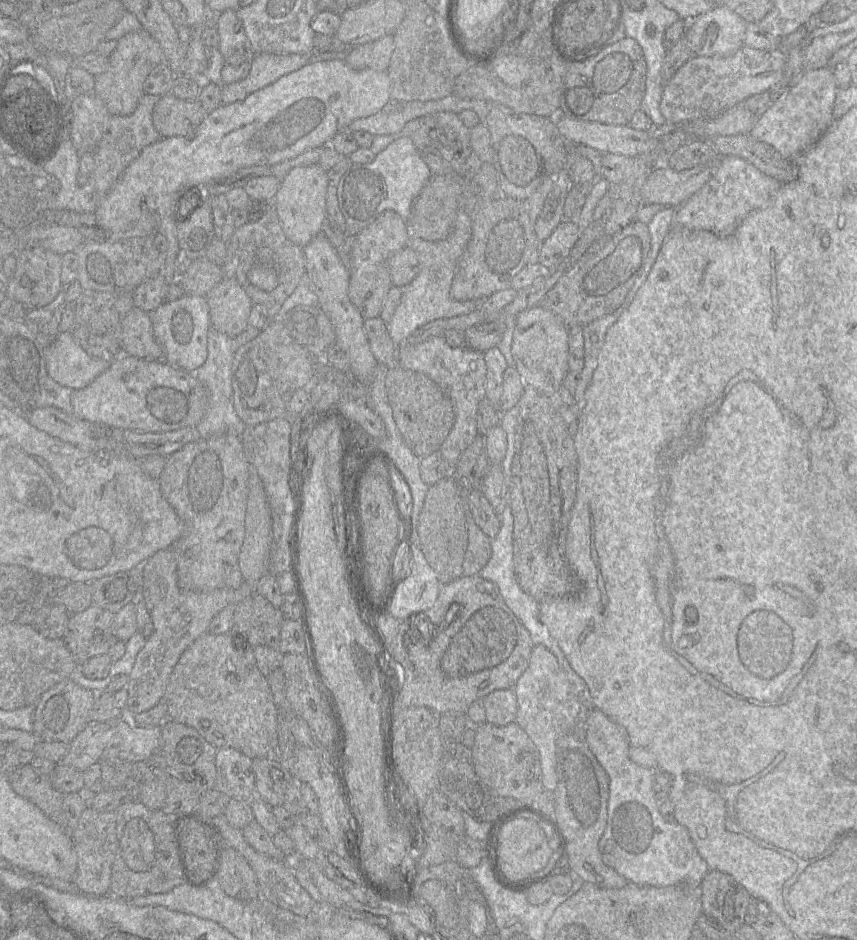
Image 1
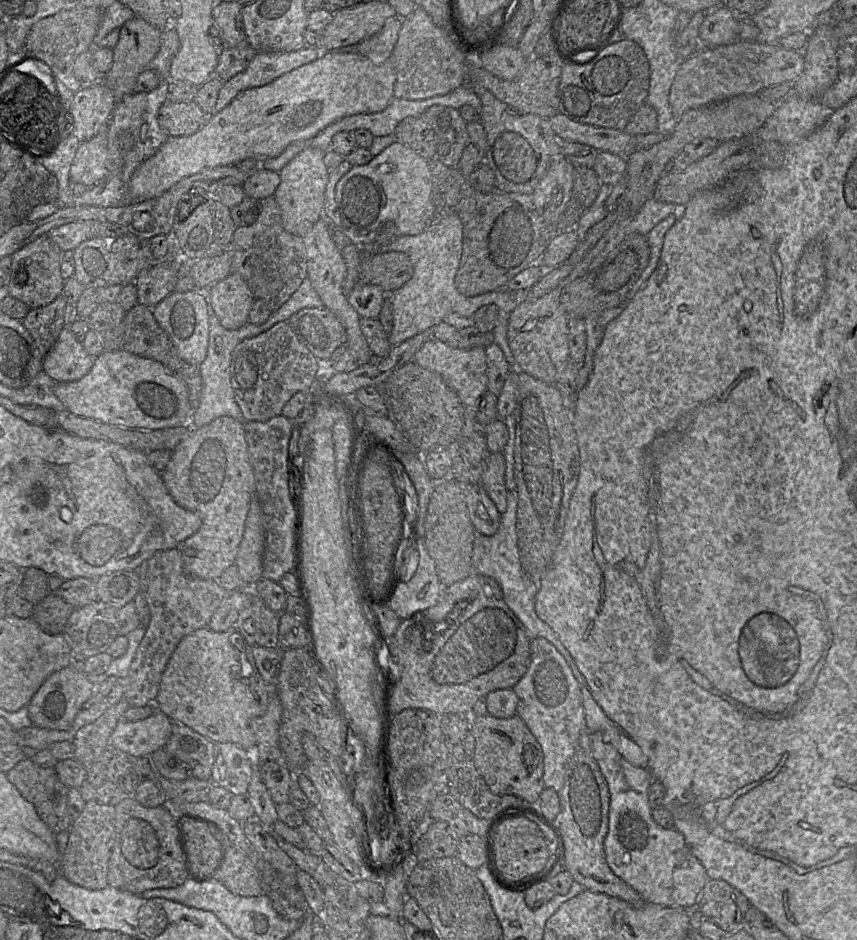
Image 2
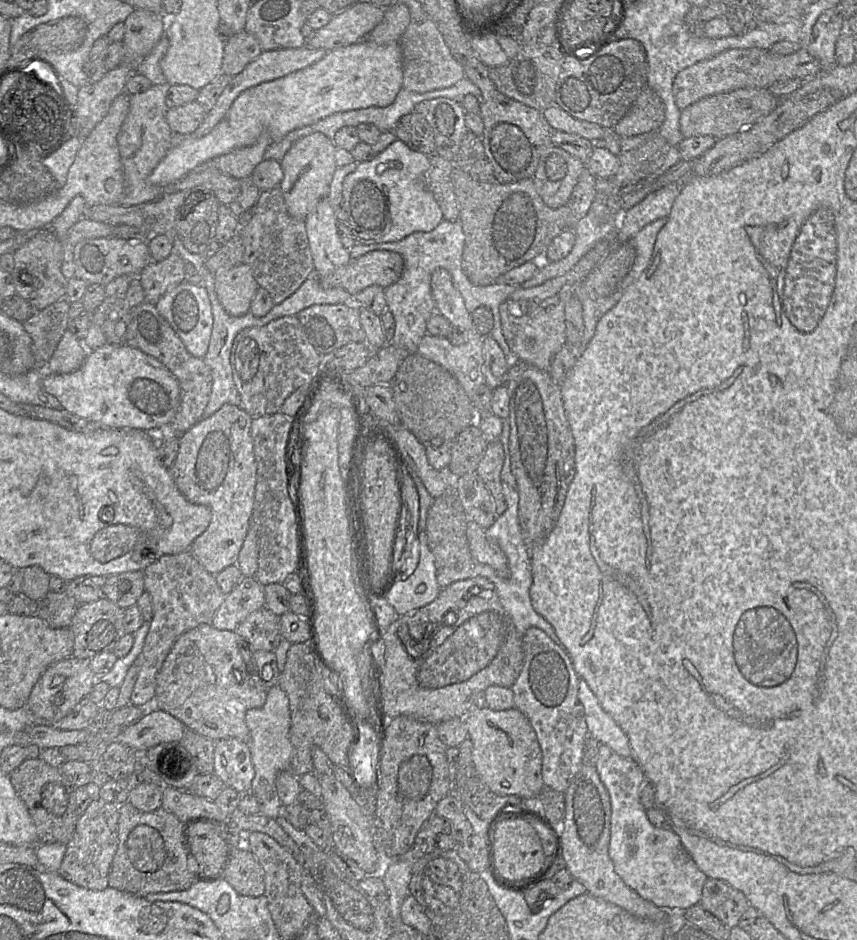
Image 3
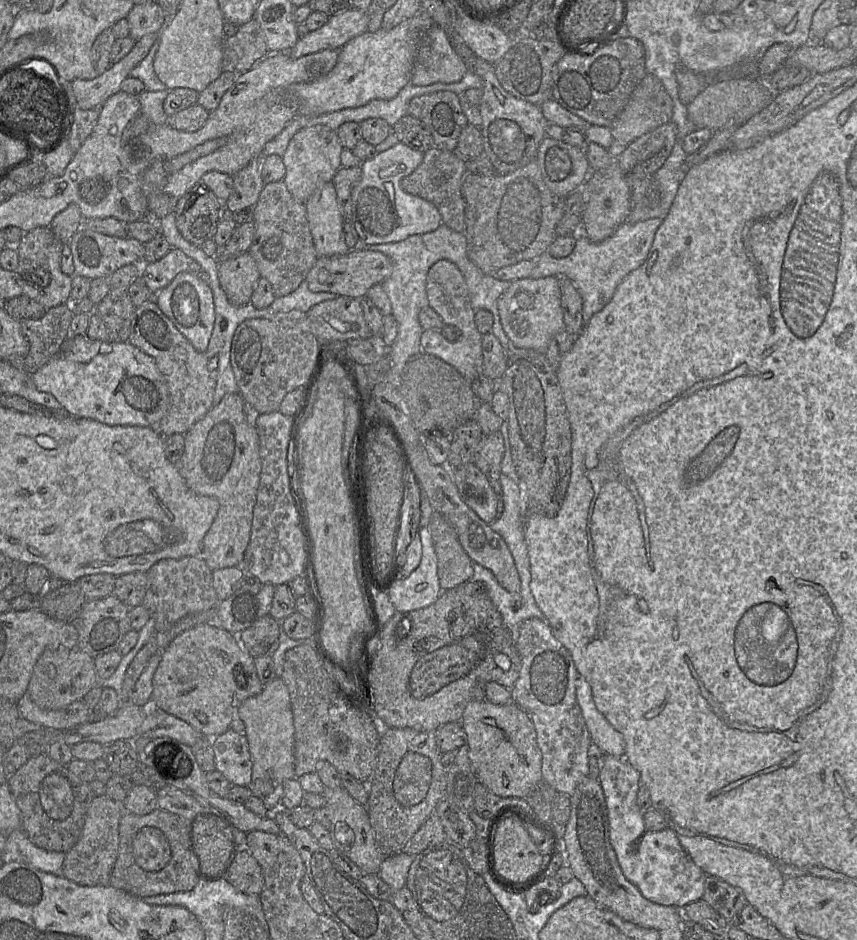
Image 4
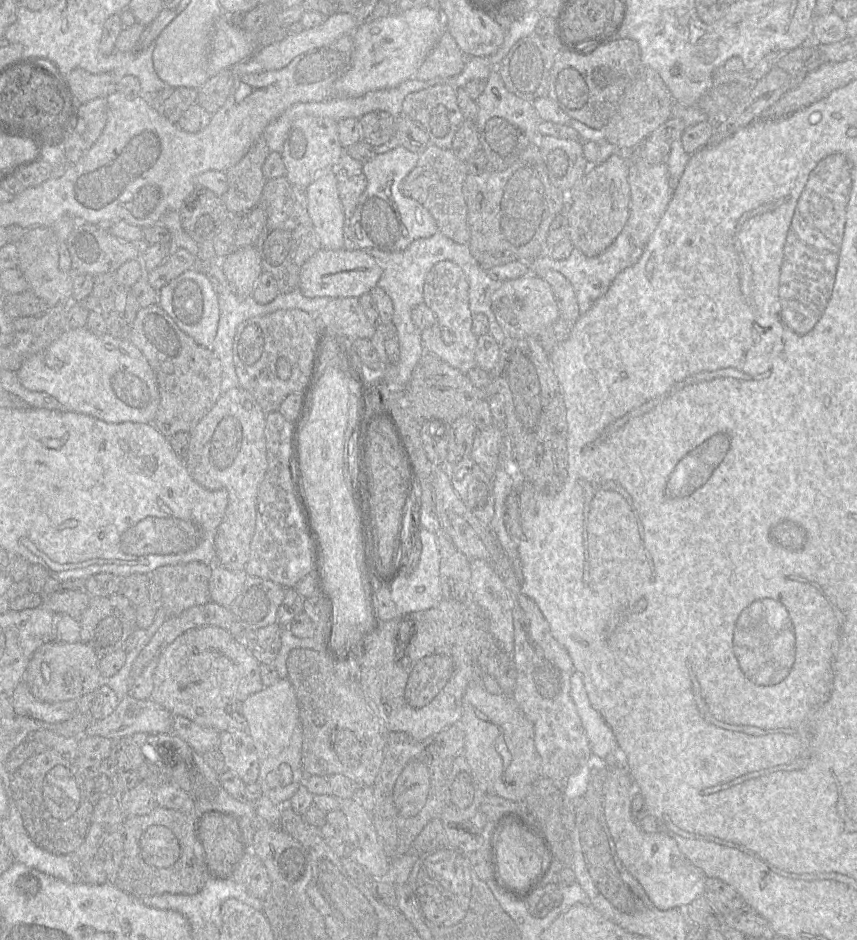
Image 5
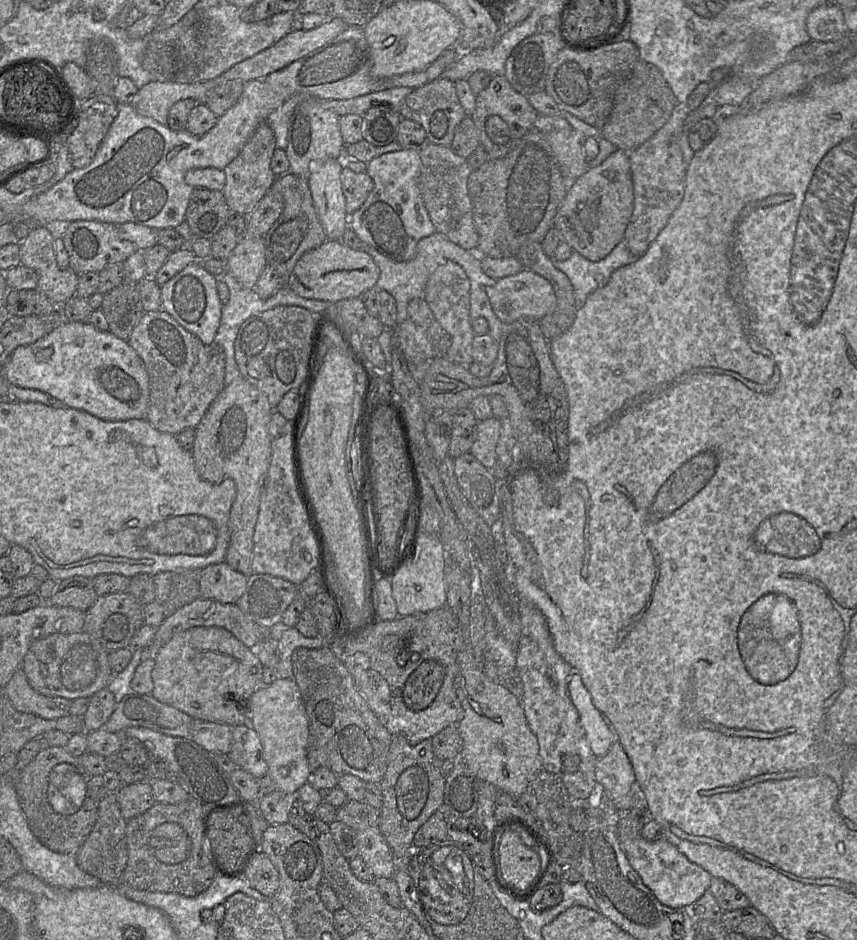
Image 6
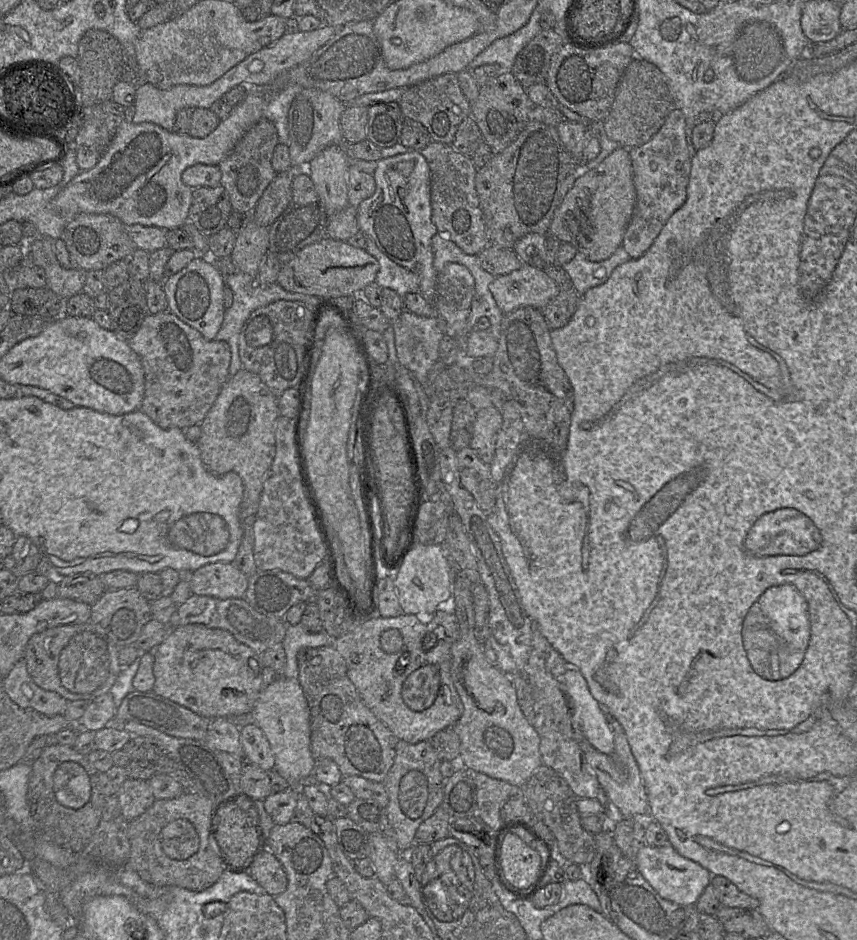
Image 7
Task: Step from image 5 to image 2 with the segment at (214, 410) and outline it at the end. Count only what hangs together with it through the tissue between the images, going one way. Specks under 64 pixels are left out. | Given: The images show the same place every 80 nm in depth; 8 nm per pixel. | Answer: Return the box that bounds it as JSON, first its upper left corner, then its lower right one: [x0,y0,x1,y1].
[162,416,255,580]

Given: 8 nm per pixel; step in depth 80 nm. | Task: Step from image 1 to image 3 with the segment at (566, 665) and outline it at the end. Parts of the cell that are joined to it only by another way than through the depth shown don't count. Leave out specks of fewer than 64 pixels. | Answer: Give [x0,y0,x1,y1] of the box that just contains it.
[469,482,561,645]

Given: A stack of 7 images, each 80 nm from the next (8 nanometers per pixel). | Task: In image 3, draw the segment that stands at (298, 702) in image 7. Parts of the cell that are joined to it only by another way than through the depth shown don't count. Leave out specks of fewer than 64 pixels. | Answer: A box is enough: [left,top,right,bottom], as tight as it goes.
[245,685,292,819]

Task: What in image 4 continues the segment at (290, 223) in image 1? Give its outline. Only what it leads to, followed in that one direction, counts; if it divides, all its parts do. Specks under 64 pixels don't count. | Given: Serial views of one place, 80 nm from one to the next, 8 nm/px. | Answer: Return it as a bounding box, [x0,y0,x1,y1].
[282,125,343,202]

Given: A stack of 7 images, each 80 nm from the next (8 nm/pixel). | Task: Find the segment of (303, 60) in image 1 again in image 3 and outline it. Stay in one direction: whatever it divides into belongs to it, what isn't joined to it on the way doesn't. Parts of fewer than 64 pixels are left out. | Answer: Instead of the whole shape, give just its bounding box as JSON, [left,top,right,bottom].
[172,45,328,147]

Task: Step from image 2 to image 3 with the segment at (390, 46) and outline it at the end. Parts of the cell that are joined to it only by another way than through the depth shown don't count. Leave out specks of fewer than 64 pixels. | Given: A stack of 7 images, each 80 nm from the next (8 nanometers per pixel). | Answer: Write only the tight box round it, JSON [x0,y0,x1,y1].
[366,3,410,45]

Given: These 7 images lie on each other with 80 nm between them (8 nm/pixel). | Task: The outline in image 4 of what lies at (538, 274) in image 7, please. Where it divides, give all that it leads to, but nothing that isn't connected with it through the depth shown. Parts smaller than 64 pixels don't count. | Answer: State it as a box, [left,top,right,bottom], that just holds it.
[497,276,565,354]

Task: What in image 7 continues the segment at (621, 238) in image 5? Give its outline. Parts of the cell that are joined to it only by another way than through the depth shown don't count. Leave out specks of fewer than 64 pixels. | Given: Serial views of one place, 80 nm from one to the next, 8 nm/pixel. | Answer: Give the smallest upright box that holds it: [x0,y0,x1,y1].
[561,245,631,296]

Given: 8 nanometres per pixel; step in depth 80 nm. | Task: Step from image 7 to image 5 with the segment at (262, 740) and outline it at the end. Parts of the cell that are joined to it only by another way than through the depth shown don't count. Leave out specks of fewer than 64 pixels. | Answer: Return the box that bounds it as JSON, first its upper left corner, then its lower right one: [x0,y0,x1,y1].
[218,731,259,785]

